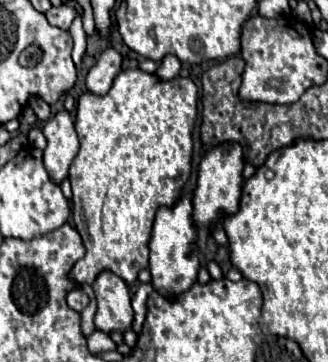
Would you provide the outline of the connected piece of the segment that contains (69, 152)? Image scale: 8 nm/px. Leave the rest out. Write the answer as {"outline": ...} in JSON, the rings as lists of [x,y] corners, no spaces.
{"outline":[[[60,111],[46,121],[42,131],[48,139],[48,147],[44,149],[44,167],[50,179],[60,185],[68,177],[70,163],[74,161],[80,149],[78,135],[74,131],[74,121],[68,111]]]}

